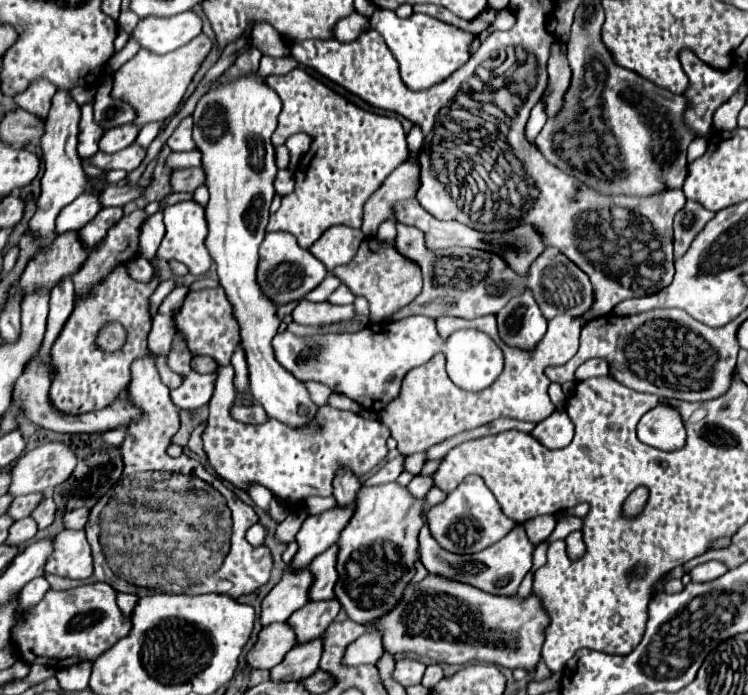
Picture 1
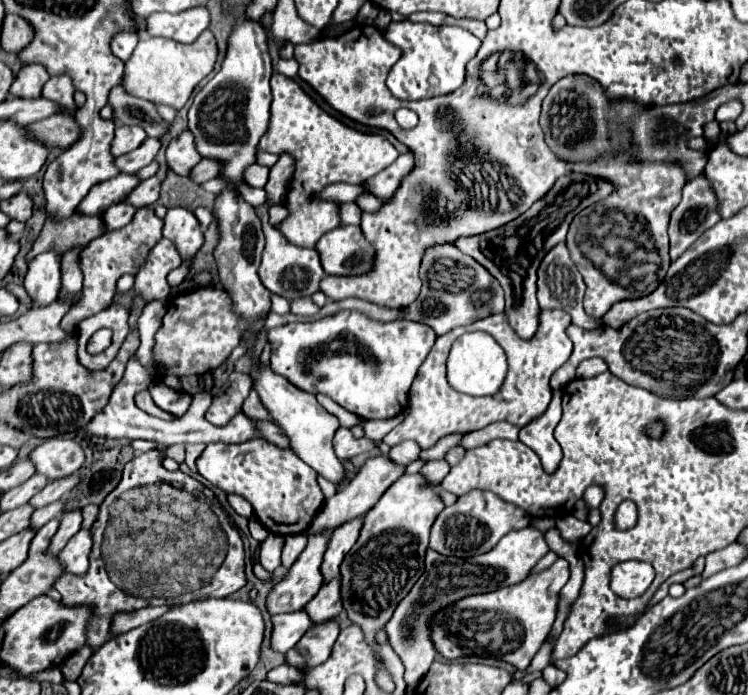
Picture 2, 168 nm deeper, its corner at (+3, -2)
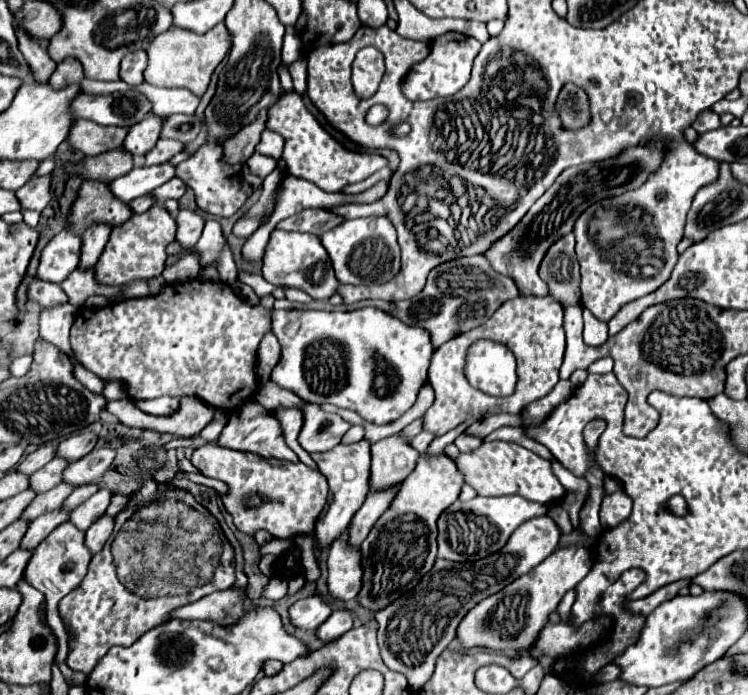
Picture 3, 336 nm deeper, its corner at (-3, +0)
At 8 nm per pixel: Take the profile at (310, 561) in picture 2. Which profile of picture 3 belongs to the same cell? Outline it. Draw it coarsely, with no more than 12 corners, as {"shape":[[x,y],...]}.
{"shape":[[370,442],[312,454],[330,484],[316,520],[330,546],[370,492]]}

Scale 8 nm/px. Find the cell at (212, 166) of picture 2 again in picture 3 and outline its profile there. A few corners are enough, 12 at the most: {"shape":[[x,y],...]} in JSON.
{"shape":[[268,110],[224,146],[228,164],[246,162],[266,128]]}

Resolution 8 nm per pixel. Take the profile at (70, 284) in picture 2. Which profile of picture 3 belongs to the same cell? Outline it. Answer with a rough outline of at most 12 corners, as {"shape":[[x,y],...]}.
{"shape":[[94,224],[82,234],[80,268],[94,266],[112,226]]}

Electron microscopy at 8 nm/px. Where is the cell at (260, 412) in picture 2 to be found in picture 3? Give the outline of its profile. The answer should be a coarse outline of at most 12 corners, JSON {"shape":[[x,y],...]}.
{"shape":[[278,408],[286,444],[300,462],[317,469],[310,454],[298,444],[304,414],[298,408]]}

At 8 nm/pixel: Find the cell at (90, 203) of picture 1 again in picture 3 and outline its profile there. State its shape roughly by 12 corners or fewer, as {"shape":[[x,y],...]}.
{"shape":[[170,162],[134,168],[112,182],[122,202],[150,194],[176,176]]}

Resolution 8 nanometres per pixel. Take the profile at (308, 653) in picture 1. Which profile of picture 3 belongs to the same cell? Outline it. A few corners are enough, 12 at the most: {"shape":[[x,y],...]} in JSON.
{"shape":[[334,610],[318,628],[318,638],[332,642],[354,624],[350,610]]}

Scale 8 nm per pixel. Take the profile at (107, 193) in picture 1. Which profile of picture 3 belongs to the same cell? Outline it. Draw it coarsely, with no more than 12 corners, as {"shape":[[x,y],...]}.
{"shape":[[172,178],[152,194],[158,202],[168,198],[180,200],[186,184],[180,178]]}

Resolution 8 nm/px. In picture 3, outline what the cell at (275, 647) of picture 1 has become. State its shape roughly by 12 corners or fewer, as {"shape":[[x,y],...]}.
{"shape":[[322,596],[298,600],[292,624],[316,630],[332,608]]}

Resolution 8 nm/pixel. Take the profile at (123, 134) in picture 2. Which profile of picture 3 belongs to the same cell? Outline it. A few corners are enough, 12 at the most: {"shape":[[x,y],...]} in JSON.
{"shape":[[148,114],[130,128],[126,150],[136,158],[160,140],[164,118]]}

